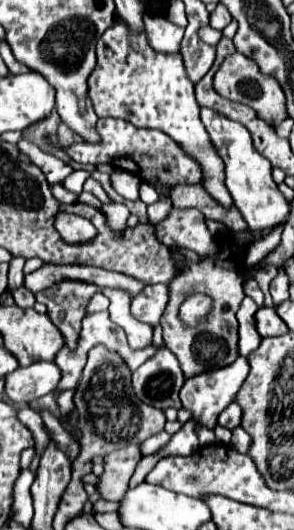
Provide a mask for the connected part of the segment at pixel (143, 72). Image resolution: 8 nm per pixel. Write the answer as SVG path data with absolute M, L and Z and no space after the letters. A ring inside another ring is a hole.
M116 19L114 25L100 37L98 45L96 45L96 67L92 71L92 75L88 77L88 97L94 105L94 111L98 117L118 117L124 121L130 121L136 127L144 127L144 129L158 129L166 135L170 135L182 149L186 155L190 155L202 169L202 187L204 191L216 201L220 203L224 209L234 207L232 203L232 195L226 189L224 183L224 161L220 159L216 147L210 141L208 131L204 129L202 121L200 121L200 105L196 103L194 97L194 85L186 79L186 71L182 65L182 55L180 53L156 53L148 41L146 35L132 35L128 31L128 27Z

